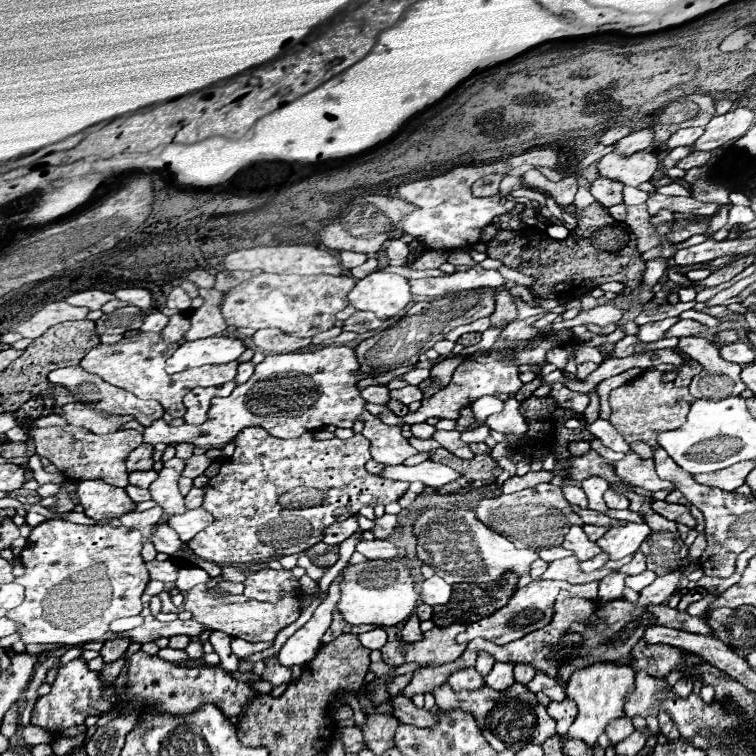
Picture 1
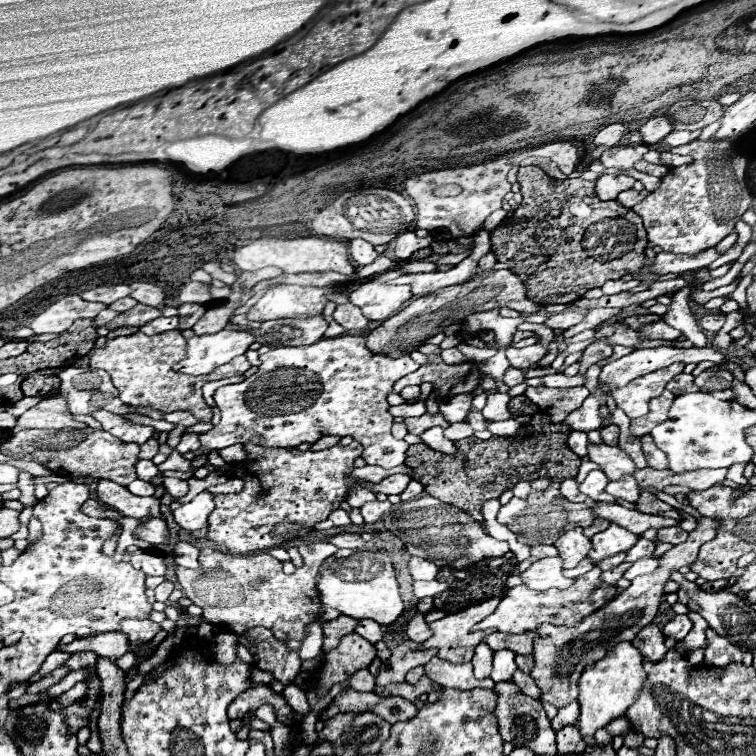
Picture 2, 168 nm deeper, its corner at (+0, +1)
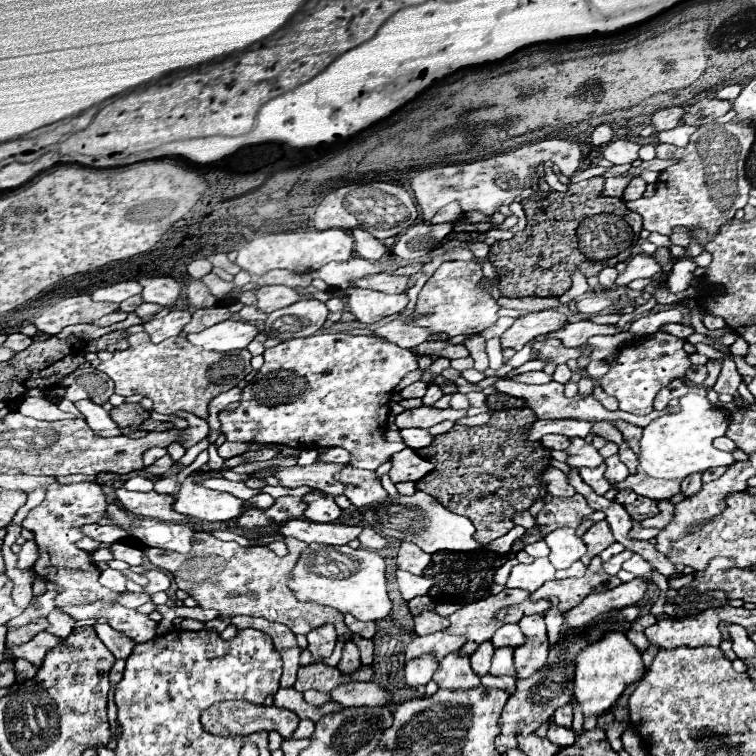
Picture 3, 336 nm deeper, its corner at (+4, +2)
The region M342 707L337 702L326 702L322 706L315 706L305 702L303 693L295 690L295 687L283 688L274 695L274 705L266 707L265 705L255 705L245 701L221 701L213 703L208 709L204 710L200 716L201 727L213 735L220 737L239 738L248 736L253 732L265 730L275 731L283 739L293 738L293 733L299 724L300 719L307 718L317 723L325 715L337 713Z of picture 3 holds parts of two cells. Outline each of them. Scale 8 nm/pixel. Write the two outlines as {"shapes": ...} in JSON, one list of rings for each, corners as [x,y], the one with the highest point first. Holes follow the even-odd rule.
{"shapes":[[[[280,687],[279,691],[274,695],[274,705],[279,708],[286,708],[291,710],[300,719],[307,718],[312,722],[317,723],[325,715],[337,713],[342,709],[341,706],[337,705],[337,702],[326,702],[322,706],[315,706],[305,702],[303,693],[295,690],[295,687],[283,688]]],[[[221,701],[213,703],[208,709],[204,710],[200,716],[201,727],[213,735],[220,737],[239,738],[248,736],[253,732],[265,730],[275,731],[283,739],[293,738],[293,733],[299,724],[300,718],[297,714],[286,710],[286,708],[279,708],[276,705],[266,707],[265,705],[255,705],[254,703],[245,701]]]]}

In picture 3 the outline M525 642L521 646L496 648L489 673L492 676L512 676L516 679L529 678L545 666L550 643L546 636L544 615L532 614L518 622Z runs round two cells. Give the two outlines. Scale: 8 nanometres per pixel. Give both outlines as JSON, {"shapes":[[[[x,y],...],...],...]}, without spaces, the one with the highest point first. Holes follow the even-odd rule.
{"shapes":[[[[544,615],[524,616],[518,625],[525,635],[525,642],[514,649],[514,669],[517,671],[516,679],[524,679],[545,666],[550,643],[546,636]]],[[[510,647],[496,648],[493,653],[489,673],[492,676],[512,676],[516,678],[517,671],[514,669],[514,649]]]]}

